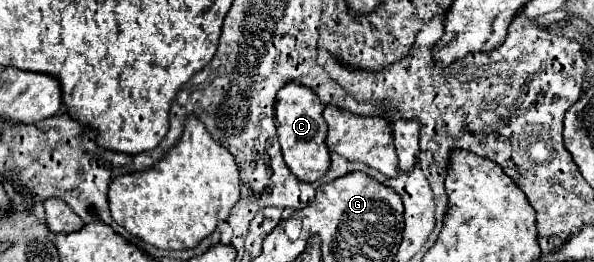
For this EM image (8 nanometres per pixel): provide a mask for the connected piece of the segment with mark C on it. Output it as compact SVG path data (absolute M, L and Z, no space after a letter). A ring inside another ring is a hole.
M289 83L287 87L281 87L277 93L275 103L275 127L277 127L277 139L283 151L283 159L291 173L307 183L313 183L321 179L329 169L329 149L325 145L327 137L327 125L323 119L323 103L315 95L313 89L307 89L305 85Z

